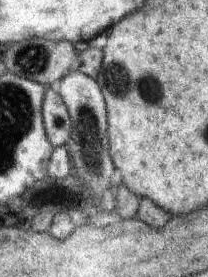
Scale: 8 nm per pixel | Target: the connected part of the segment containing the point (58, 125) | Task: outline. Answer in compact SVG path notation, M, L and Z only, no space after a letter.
M46 87L42 102L42 118L45 120L47 138L54 145L66 145L73 132L73 118L69 118L69 108L62 96Z

